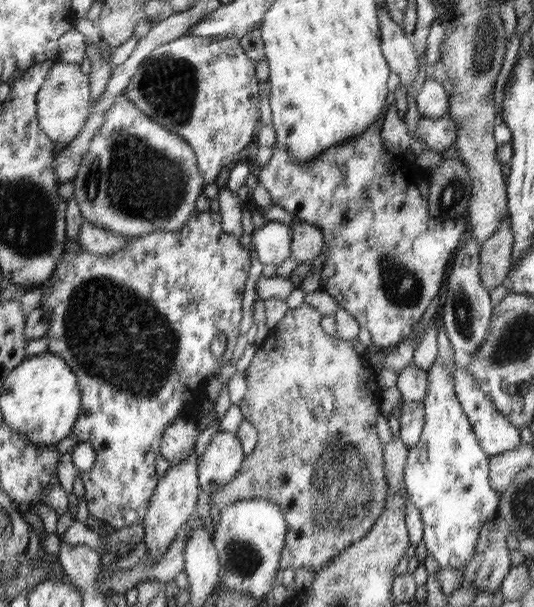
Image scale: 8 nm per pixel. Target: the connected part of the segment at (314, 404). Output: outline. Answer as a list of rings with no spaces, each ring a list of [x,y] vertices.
[[[304,303],[298,308],[290,308],[280,323],[270,329],[264,341],[258,346],[256,354],[245,371],[247,390],[239,405],[244,419],[258,430],[258,443],[250,455],[245,455],[242,467],[240,467],[236,477],[223,485],[219,492],[210,495],[211,508],[218,508],[220,512],[236,501],[249,501],[249,499],[256,497],[266,498],[267,501],[276,503],[285,514],[285,521],[287,521],[288,526],[287,545],[281,556],[281,569],[294,571],[300,567],[306,567],[318,572],[330,564],[344,549],[351,548],[354,543],[363,540],[379,520],[388,496],[388,482],[386,481],[386,474],[384,474],[384,461],[382,461],[382,447],[385,445],[382,444],[380,436],[376,433],[376,417],[380,415],[380,391],[376,385],[377,371],[374,371],[374,368],[370,367],[370,363],[366,363],[358,355],[358,351],[352,347],[352,340],[334,339],[334,336],[328,335],[322,329],[322,325],[320,325],[322,314],[308,303]]]

